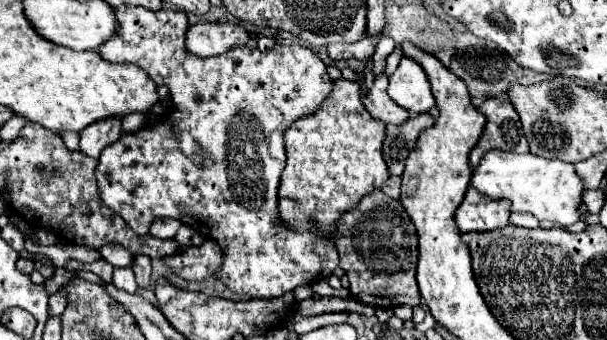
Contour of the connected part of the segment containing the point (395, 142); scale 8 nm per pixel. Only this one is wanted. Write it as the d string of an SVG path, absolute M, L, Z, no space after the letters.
M429 112L417 114L415 118L411 116L403 124L387 124L387 134L383 140L383 158L389 166L391 176L401 176L405 168L405 160L409 152L415 148L415 142L421 130L433 124L435 124L435 118Z

